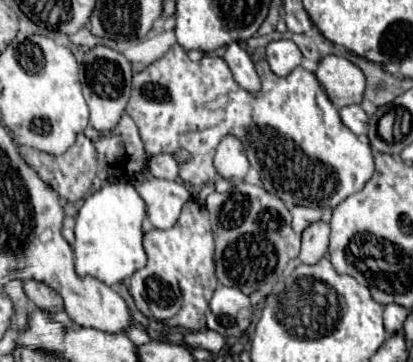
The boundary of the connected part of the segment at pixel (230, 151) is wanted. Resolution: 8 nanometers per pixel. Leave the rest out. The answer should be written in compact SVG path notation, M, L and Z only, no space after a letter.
M227 135L221 139L217 153L215 153L215 169L223 179L227 179L231 183L245 179L245 175L249 171L249 161L247 161L245 149L237 137Z

